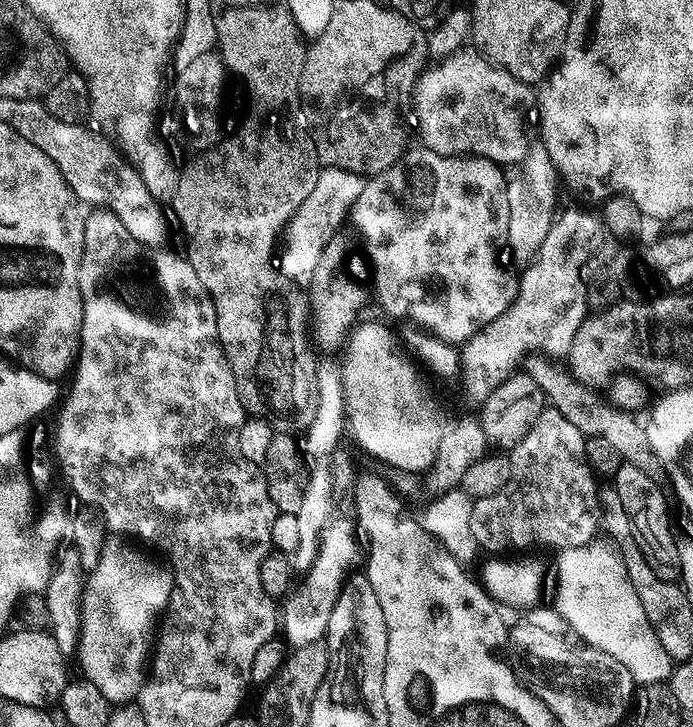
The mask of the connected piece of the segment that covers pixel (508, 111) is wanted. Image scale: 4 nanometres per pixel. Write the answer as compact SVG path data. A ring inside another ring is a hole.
M461 50L449 55L441 64L433 63L431 66L425 67L420 73L420 79L416 82L416 90L414 93L414 112L416 108L416 120L414 116L414 124L420 127L420 136L424 139L423 147L430 152L437 152L439 156L462 156L465 158L479 158L481 160L489 160L491 164L501 166L509 166L508 164L519 165L521 162L528 159L530 155L530 147L528 148L528 111L535 109L538 104L538 96L534 91L533 85L522 82L518 78L514 78L514 74L510 74L506 69L499 68L492 63L487 56L479 51Z

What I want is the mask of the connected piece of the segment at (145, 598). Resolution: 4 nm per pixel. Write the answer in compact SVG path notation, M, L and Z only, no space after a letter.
M108 538L104 542L104 550L98 560L98 566L87 575L84 593L80 599L80 642L78 657L84 670L83 679L101 691L109 705L124 706L127 700L135 701L144 685L146 665L154 648L154 633L158 621L163 617L168 599L172 597L172 573L163 563L155 564L148 556L139 552L124 538Z

